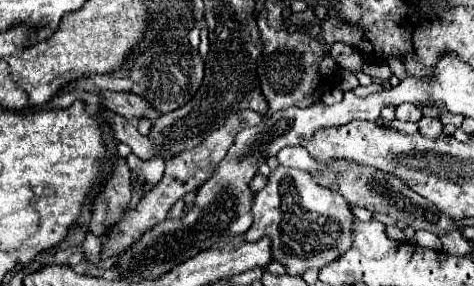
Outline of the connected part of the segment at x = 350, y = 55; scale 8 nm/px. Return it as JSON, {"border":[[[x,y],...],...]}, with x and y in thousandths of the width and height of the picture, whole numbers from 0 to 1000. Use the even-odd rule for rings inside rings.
{"border":[[[705,150],[696,185],[705,185],[713,227],[726,241],[726,248],[759,248],[759,234],[768,227],[768,192],[755,185],[755,171],[738,171],[738,157],[722,157],[722,150]]]}

